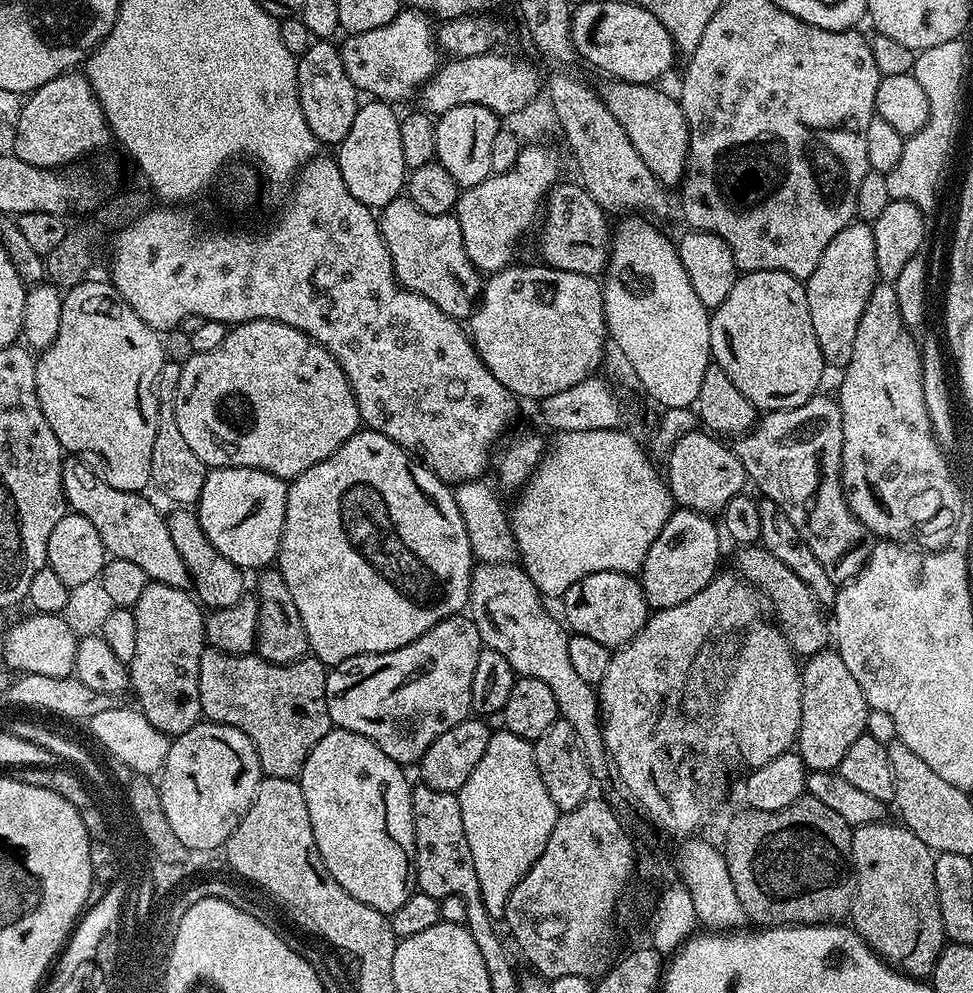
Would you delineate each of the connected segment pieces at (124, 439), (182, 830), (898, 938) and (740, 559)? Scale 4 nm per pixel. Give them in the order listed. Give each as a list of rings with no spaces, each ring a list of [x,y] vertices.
[[[85,279],[73,288],[63,293],[62,319],[58,322],[58,338],[50,342],[45,352],[39,353],[36,360],[36,389],[38,390],[38,402],[42,406],[42,414],[46,414],[46,422],[50,422],[50,430],[54,430],[54,438],[58,438],[60,447],[65,453],[85,461],[92,471],[97,472],[100,477],[114,490],[126,490],[127,492],[143,493],[144,487],[152,484],[150,474],[150,454],[154,454],[154,434],[158,434],[158,422],[160,421],[160,398],[158,385],[160,383],[160,371],[166,359],[164,341],[161,333],[150,327],[118,294],[118,290],[107,279],[92,280]]]
[[[201,722],[169,743],[160,778],[162,809],[171,829],[192,854],[198,854],[227,845],[260,788],[262,773],[254,742],[242,730]]]
[[[903,823],[867,824],[852,830],[852,867],[856,878],[856,897],[852,899],[850,924],[880,959],[906,976],[931,977],[941,950],[946,946],[942,910],[938,906],[938,886],[934,886],[934,862],[932,849]]]
[[[744,546],[737,552],[740,553],[736,556],[735,571],[762,593],[770,608],[772,603],[772,608],[776,611],[775,623],[797,657],[807,658],[825,651],[830,644],[830,620],[829,617],[828,620],[824,617],[825,609],[816,601],[816,595],[810,586],[806,586],[806,582],[802,582],[802,578],[798,578],[790,566],[778,562],[778,558],[774,558],[774,554],[762,546]]]

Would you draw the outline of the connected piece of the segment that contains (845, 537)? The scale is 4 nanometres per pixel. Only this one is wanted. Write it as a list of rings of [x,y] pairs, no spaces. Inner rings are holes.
[[[823,394],[811,396],[802,406],[790,410],[763,413],[752,431],[745,432],[735,441],[734,451],[742,462],[745,477],[764,491],[767,499],[774,501],[794,522],[794,530],[802,534],[814,558],[818,558],[826,578],[837,586],[853,580],[864,568],[864,561],[872,553],[868,528],[850,510],[844,497],[844,483],[840,480],[840,451],[842,450],[842,414],[839,403]]]

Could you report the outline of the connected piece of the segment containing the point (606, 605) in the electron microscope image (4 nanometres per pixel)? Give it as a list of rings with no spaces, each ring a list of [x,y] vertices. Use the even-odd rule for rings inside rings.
[[[599,572],[590,574],[570,590],[562,598],[564,616],[562,620],[575,635],[594,638],[594,642],[602,642],[610,650],[633,640],[648,621],[650,609],[639,579],[627,572]]]

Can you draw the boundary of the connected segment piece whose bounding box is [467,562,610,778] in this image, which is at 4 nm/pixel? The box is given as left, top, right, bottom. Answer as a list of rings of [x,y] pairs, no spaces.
[[[480,562],[472,569],[467,611],[478,626],[481,645],[498,650],[498,654],[502,654],[502,658],[506,658],[506,662],[510,662],[517,677],[538,678],[540,682],[546,683],[546,686],[553,691],[554,700],[558,703],[559,717],[570,722],[574,727],[574,732],[578,734],[580,745],[583,748],[583,753],[586,754],[593,775],[600,778],[600,775],[605,772],[606,766],[609,767],[610,761],[602,738],[599,695],[593,685],[583,681],[575,673],[574,666],[570,661],[569,633],[557,617],[555,619],[548,614],[543,603],[545,604],[544,598],[519,563],[488,564]]]

